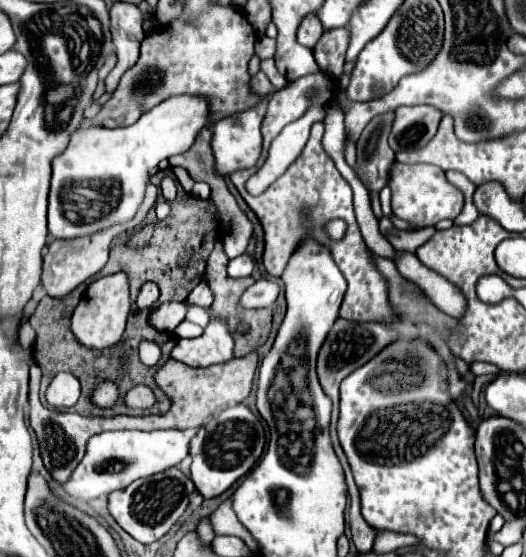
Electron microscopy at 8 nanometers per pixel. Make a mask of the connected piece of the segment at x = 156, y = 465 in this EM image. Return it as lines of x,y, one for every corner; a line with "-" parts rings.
179,429
167,431
109,431
93,435
87,443
87,453
83,461
73,471
71,479
65,483
65,491
83,501
91,501
101,495
109,495
115,489
123,489
135,479
155,475
179,465
189,449
189,437

